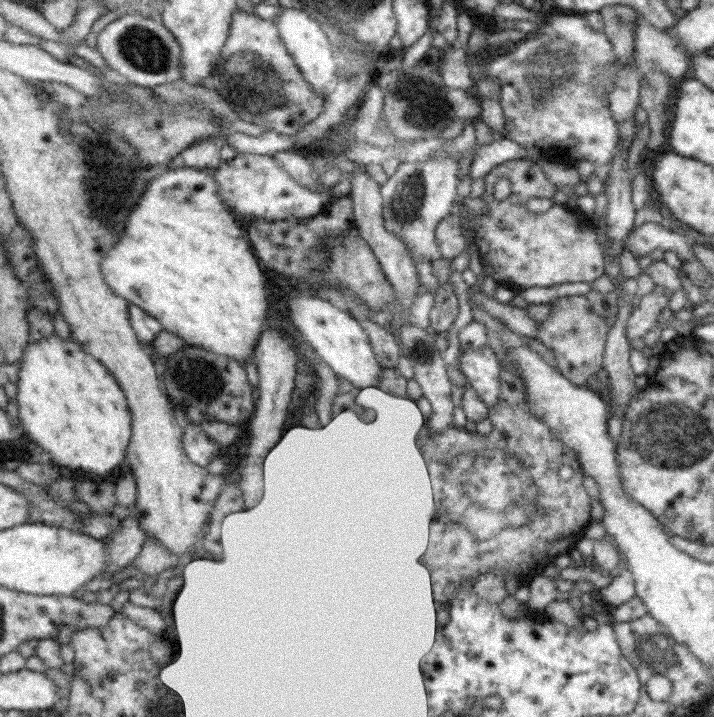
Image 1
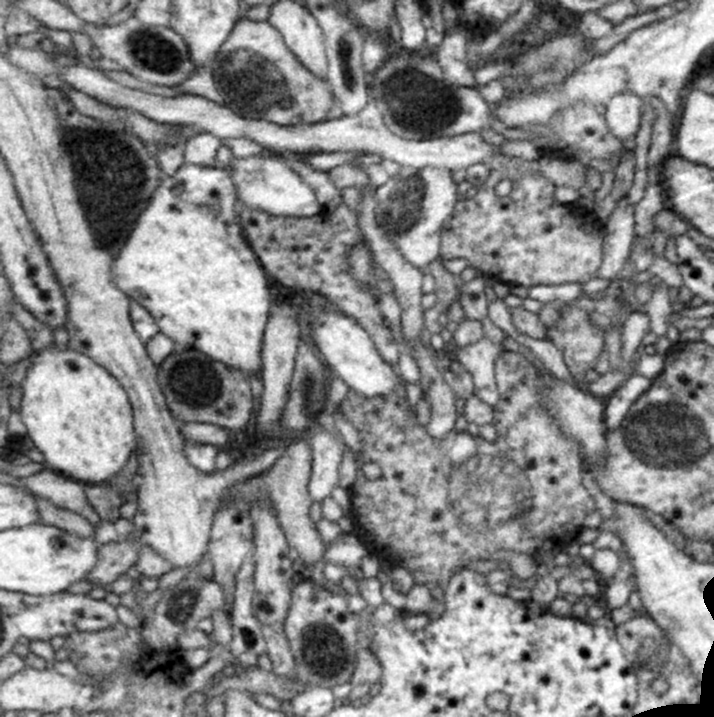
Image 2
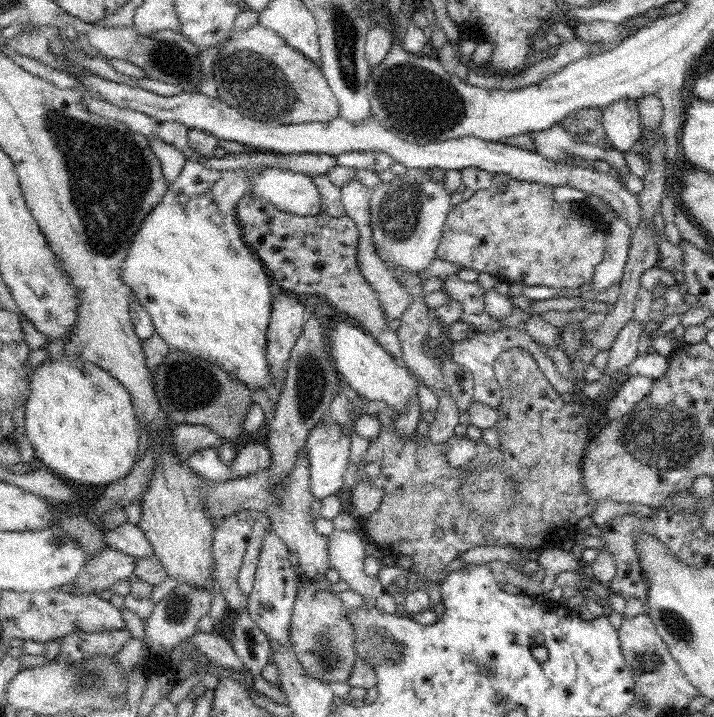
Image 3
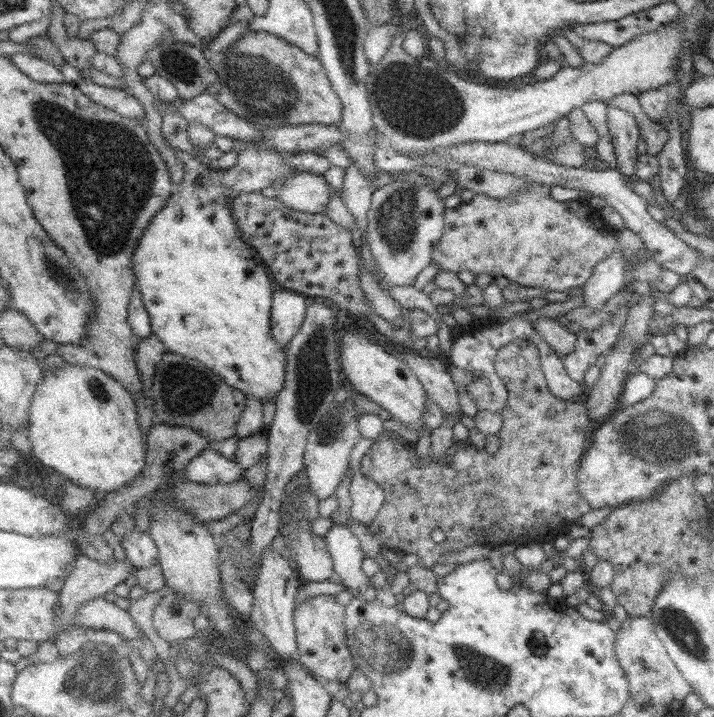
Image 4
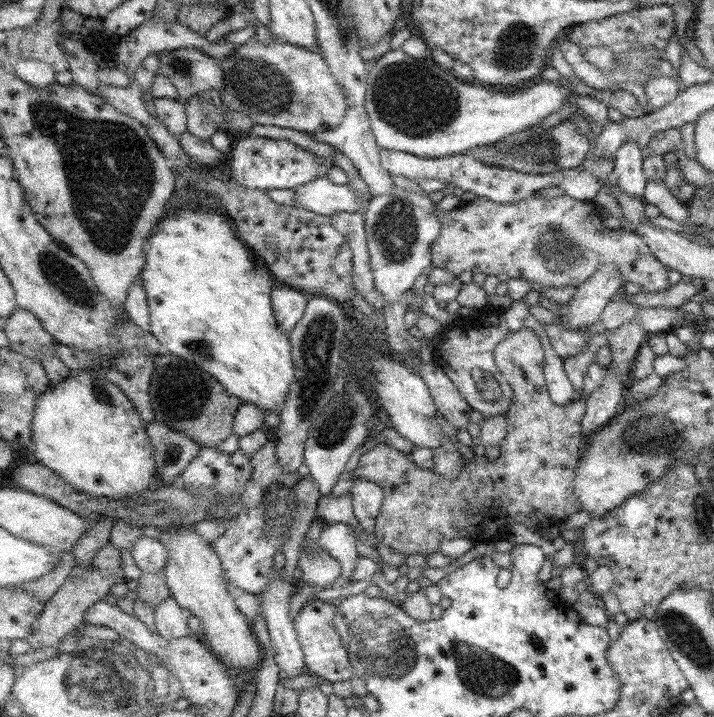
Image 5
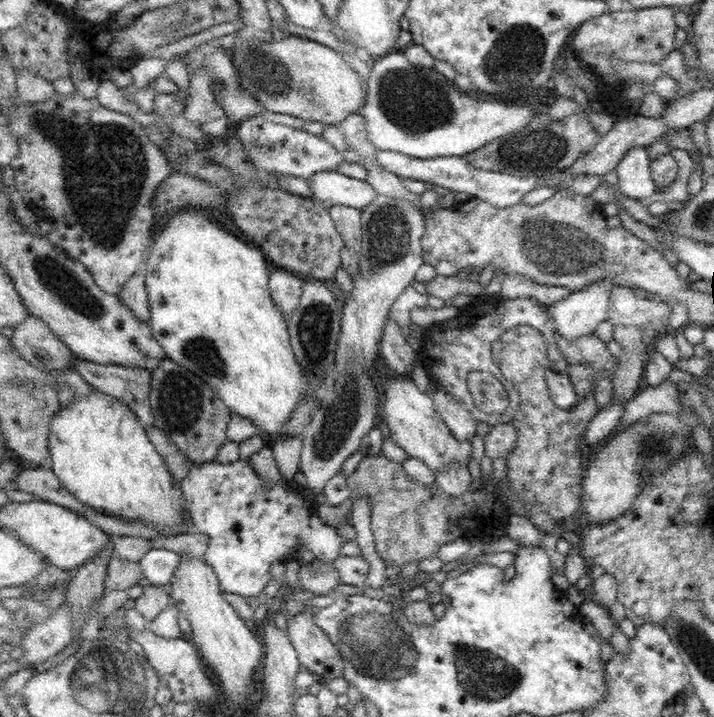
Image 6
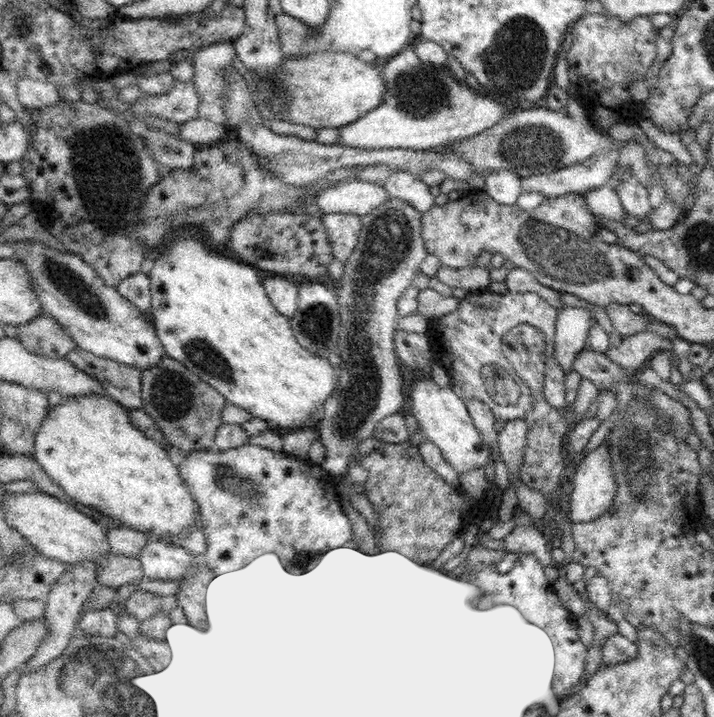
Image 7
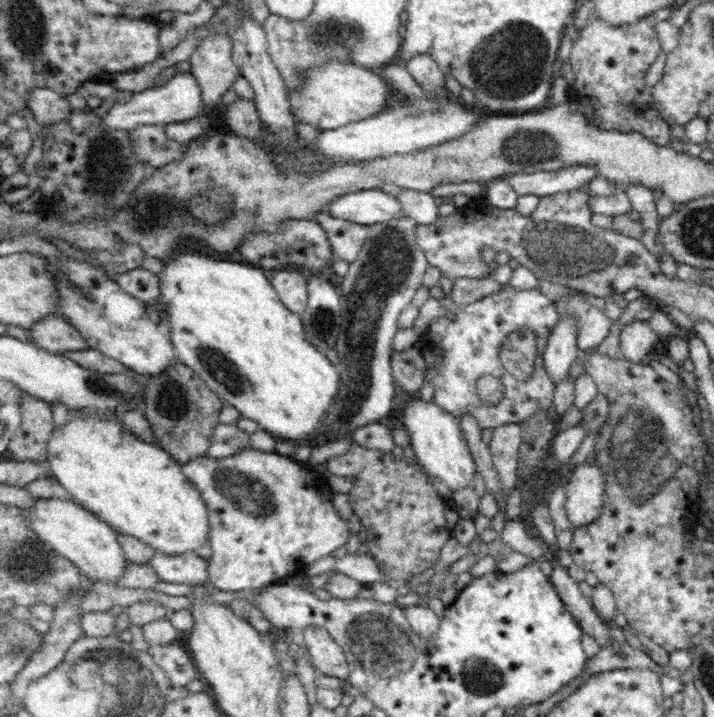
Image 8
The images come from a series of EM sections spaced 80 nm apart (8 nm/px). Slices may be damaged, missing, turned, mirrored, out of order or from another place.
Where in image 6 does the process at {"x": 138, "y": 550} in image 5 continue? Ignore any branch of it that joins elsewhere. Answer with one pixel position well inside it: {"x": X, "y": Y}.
{"x": 160, "y": 566}

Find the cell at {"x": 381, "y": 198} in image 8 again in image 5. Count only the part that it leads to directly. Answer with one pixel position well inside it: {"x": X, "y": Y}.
{"x": 320, "y": 196}

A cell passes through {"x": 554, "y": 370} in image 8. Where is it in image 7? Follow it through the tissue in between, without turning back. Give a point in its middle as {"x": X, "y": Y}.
{"x": 574, "y": 325}

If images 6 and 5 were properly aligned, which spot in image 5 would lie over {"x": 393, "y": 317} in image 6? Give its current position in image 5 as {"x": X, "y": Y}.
{"x": 401, "y": 318}

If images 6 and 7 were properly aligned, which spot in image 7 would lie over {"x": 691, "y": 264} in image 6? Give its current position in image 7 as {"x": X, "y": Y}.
{"x": 687, "y": 283}

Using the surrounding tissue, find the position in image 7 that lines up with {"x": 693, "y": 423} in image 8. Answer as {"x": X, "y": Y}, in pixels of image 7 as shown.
{"x": 689, "y": 428}

